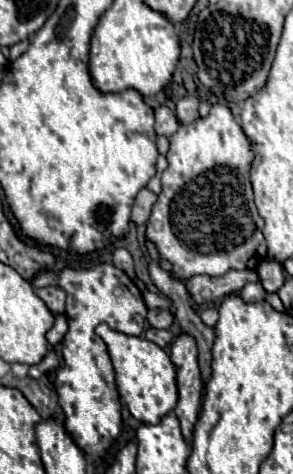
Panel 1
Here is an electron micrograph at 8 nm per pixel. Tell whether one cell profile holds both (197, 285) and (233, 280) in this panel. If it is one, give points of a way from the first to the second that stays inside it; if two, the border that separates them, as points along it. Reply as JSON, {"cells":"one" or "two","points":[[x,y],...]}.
{"cells":"one","points":[[214,285]]}

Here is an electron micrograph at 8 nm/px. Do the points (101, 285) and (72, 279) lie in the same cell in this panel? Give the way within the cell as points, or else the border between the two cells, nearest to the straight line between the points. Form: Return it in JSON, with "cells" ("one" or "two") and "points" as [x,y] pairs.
{"cells":"one","points":[[86,276]]}

